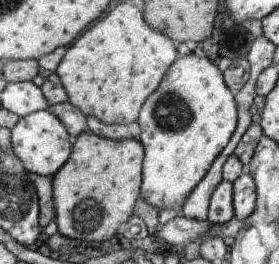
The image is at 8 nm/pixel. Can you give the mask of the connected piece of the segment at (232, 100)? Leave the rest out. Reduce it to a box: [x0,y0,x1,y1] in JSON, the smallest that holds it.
[137,48,238,211]

